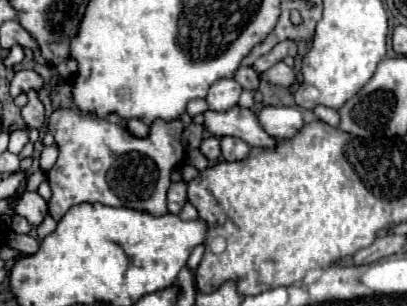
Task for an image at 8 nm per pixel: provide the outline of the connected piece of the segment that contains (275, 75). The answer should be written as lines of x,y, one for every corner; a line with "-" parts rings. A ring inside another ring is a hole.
276,63
274,67
270,67
270,71
264,71
260,79
272,85
280,85
280,87
292,87
296,83
294,71
286,63

